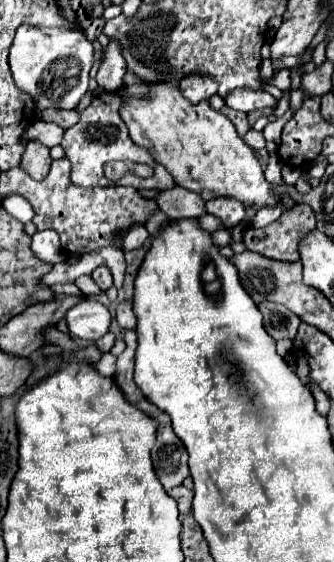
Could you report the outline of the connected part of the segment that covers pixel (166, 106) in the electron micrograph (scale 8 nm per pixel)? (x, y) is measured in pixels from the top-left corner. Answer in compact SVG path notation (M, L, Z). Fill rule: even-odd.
M159 82L159 84L147 84L147 86L149 86L149 94L141 96L141 98L127 94L125 86L117 88L117 94L123 100L119 114L121 114L121 120L127 124L131 140L137 146L149 150L151 156L155 158L155 162L159 162L167 168L167 172L173 176L177 186L187 188L191 192L197 192L203 200L209 200L215 196L233 196L233 198L241 200L245 206L253 204L253 206L261 208L261 206L277 204L277 198L271 194L271 184L265 180L263 168L261 168L257 156L237 136L237 130L227 116L213 110L207 100L203 100L199 104L191 104L191 102L183 100L177 84Z

